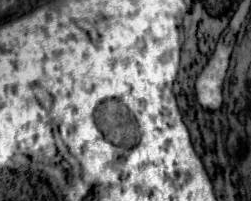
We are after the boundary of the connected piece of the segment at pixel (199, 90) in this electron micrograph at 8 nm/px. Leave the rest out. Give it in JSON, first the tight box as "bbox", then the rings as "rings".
{"bbox":[196,33,234,109],"rings":[[[226,33],[224,39],[218,41],[214,55],[208,59],[206,67],[196,79],[196,99],[204,109],[220,109],[222,105],[222,83],[226,77],[230,53],[234,47],[234,33]]]}

